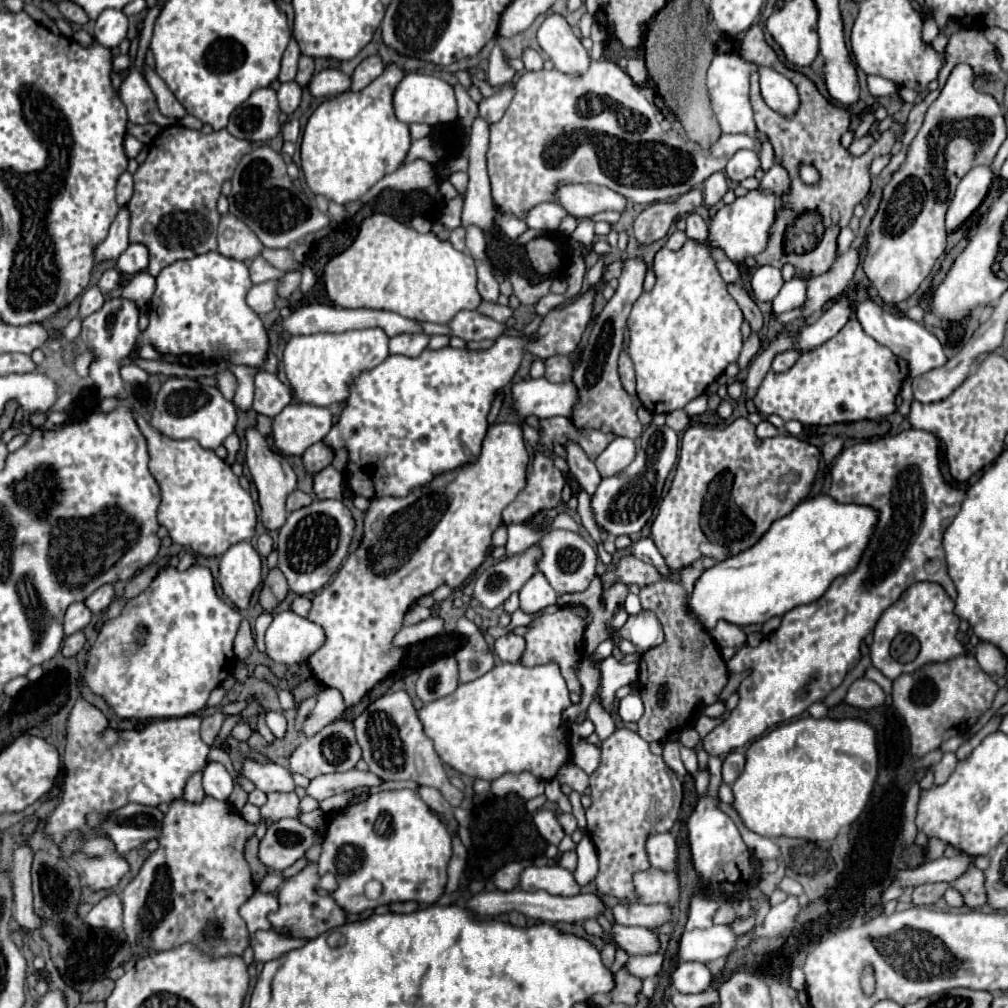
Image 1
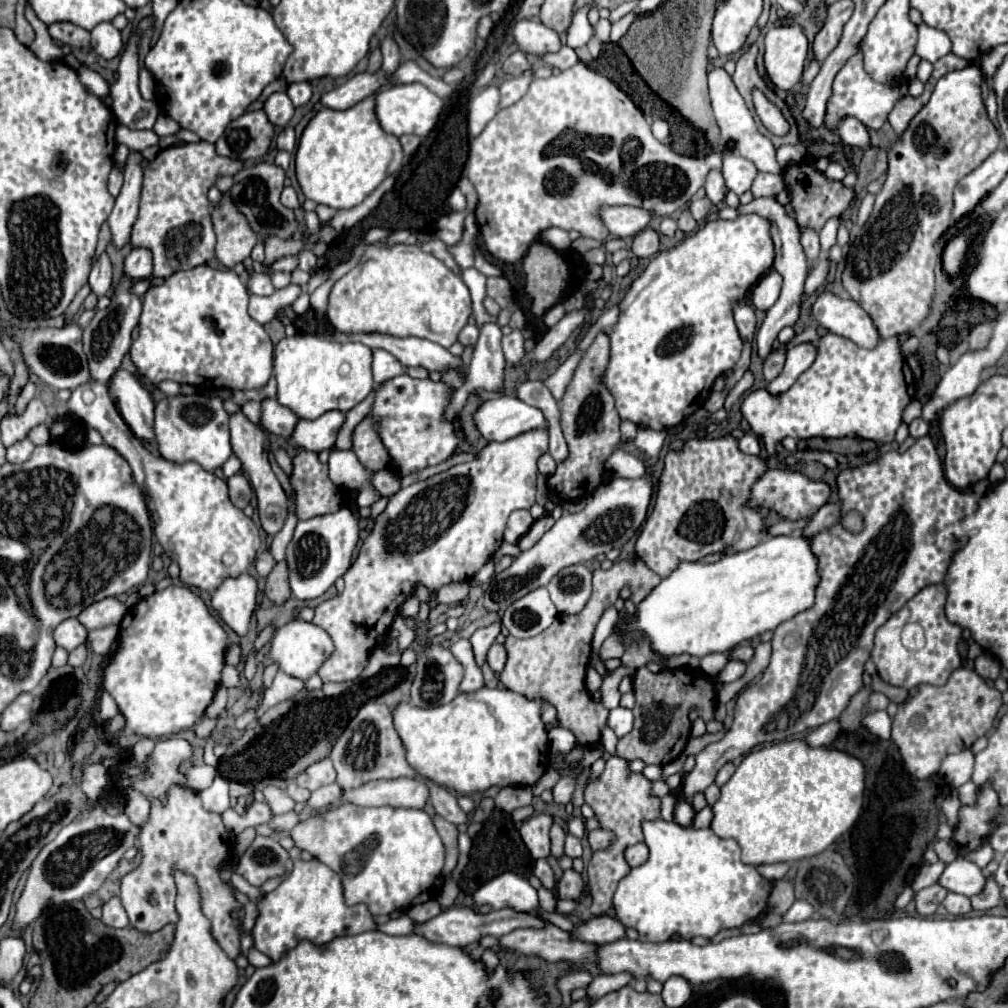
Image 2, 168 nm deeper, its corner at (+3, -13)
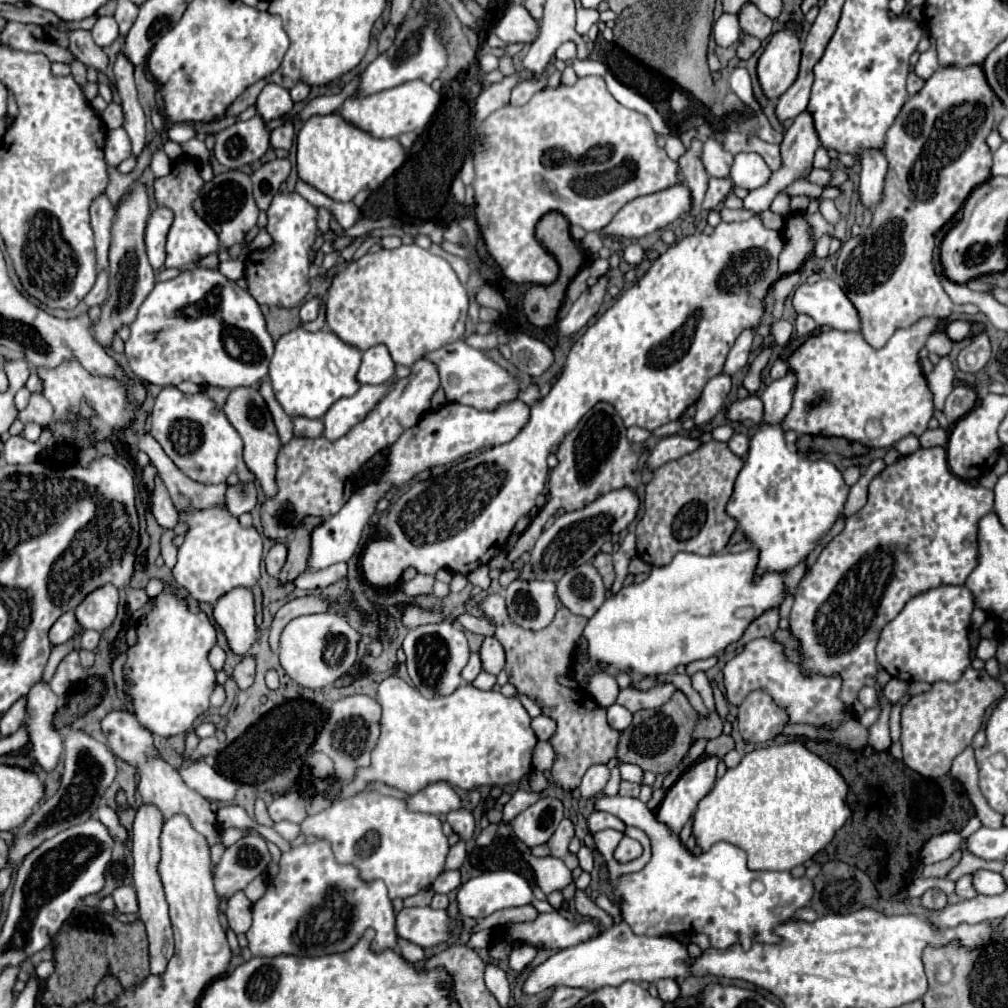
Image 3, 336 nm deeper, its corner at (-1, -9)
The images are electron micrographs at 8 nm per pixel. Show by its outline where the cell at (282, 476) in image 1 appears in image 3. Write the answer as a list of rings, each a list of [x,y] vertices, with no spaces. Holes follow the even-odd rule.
[[[239,386],[239,388],[229,392],[223,410],[225,410],[229,422],[233,424],[233,428],[241,434],[241,438],[245,442],[245,452],[243,452],[245,464],[255,474],[255,478],[261,482],[261,488],[263,488],[263,492],[267,496],[277,494],[275,458],[277,458],[277,452],[281,448],[281,442],[279,442],[279,436],[277,436],[271,412],[269,412],[263,396],[259,394],[259,390],[255,386]]]

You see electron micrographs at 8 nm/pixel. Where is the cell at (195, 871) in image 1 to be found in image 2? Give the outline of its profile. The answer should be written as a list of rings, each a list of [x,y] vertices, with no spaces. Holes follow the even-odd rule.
[[[175,786],[169,790],[169,800],[165,806],[157,800],[151,804],[151,818],[147,824],[141,826],[141,836],[139,836],[143,862],[139,864],[139,868],[129,872],[121,882],[121,902],[123,902],[123,908],[129,916],[129,924],[135,930],[151,934],[151,932],[159,932],[165,926],[165,922],[179,920],[179,914],[175,914],[175,876],[173,874],[175,874],[175,870],[183,870],[185,874],[191,874],[199,886],[201,910],[211,922],[213,938],[217,940],[217,944],[223,948],[223,952],[229,958],[235,960],[239,956],[239,920],[233,914],[241,910],[241,904],[237,902],[233,888],[221,878],[221,864],[231,854],[231,840],[225,836],[225,832],[229,832],[229,830],[225,828],[221,816],[207,812],[201,806],[199,796],[189,788]]]

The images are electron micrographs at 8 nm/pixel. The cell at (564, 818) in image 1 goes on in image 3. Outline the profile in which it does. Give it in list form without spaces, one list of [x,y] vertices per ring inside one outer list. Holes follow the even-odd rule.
[[[583,846],[583,848],[579,850],[577,858],[579,858],[579,866],[581,866],[581,870],[585,870],[585,872],[591,872],[591,870],[593,870],[593,854],[591,854],[589,848]]]

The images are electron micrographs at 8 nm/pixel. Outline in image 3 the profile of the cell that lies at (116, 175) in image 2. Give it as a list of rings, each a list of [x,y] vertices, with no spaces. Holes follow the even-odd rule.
[[[123,128],[109,130],[105,140],[105,160],[109,166],[117,166],[125,158],[131,156],[131,140]]]

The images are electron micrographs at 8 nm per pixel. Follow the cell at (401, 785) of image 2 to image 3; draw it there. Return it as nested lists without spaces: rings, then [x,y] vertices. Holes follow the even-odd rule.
[[[435,782],[423,788],[421,792],[413,794],[407,800],[407,806],[409,810],[415,810],[415,812],[427,812],[427,814],[439,816],[439,814],[449,814],[451,810],[459,810],[461,798],[447,782]]]

